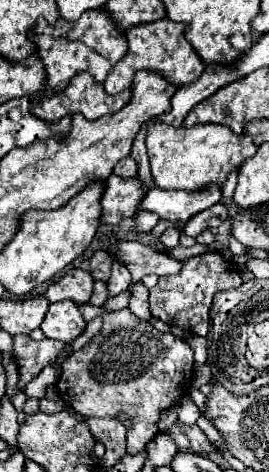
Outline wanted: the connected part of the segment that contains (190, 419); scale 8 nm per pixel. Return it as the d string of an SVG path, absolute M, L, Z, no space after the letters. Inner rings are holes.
M189 394L181 396L181 400L177 402L175 410L177 410L177 416L179 416L179 420L181 420L183 424L195 424L197 418L199 418L199 414L201 414Z

